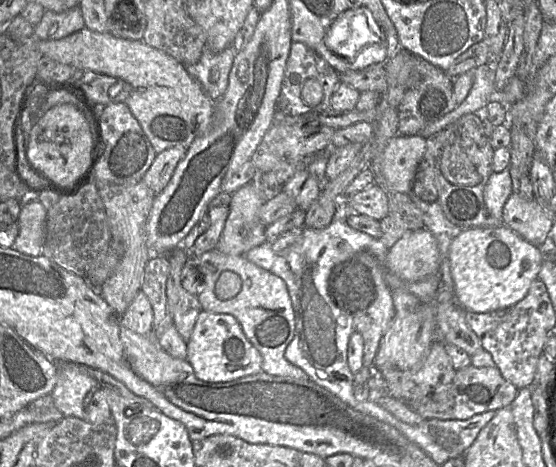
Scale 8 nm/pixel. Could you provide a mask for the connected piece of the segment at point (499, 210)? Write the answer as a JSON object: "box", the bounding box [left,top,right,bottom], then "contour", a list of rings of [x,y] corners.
{"box":[484,170,512,223],"contour":[[[509,170],[493,172],[484,188],[484,202],[490,217],[496,223],[503,223],[503,208],[512,193],[512,178]]]}

